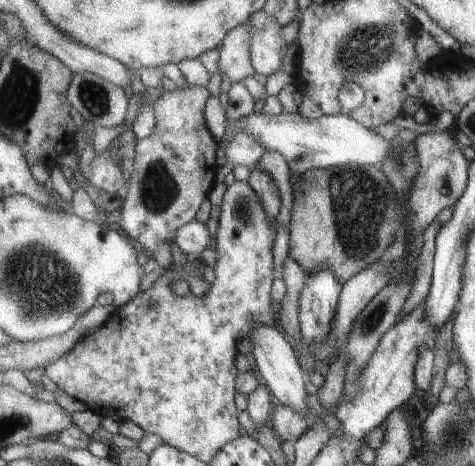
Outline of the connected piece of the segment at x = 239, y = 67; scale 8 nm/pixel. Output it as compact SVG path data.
M245 22L232 30L223 40L219 49L218 70L229 77L232 83L242 83L245 76L254 76L249 53L251 24Z

